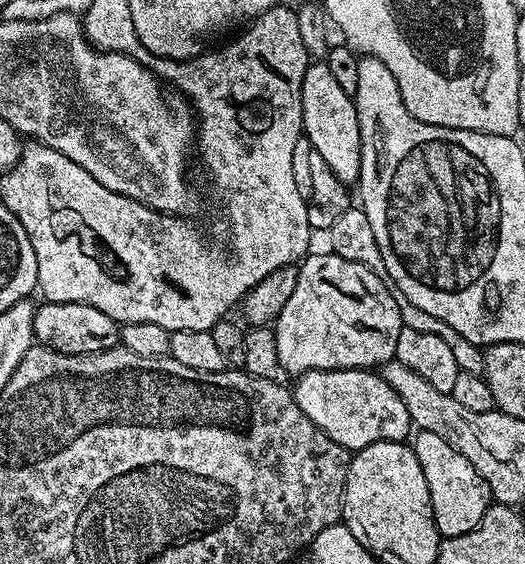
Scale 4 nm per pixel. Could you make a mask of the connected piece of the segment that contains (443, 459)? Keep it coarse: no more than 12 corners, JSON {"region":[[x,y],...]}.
{"region":[[416,431],[440,537],[469,534],[493,503],[445,438]]}

